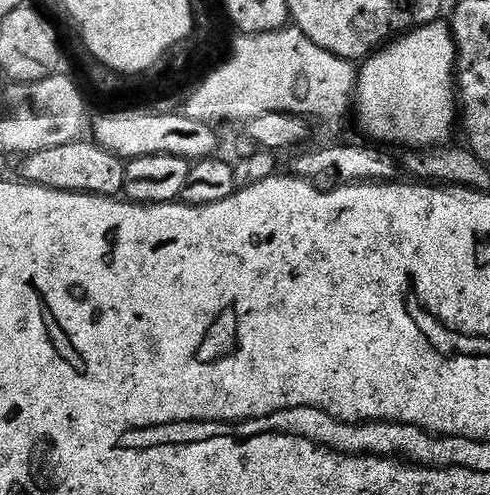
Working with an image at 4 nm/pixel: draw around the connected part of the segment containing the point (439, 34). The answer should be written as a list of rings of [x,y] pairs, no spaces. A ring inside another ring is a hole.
[[[443,20],[408,30],[376,50],[358,67],[355,84],[353,118],[355,114],[364,139],[387,148],[446,147],[455,126],[457,130],[455,59],[455,38]]]

